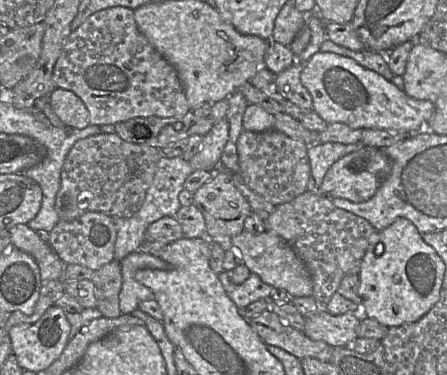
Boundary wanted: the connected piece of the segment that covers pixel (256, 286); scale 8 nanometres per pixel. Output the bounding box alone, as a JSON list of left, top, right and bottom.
[219,271,273,317]

